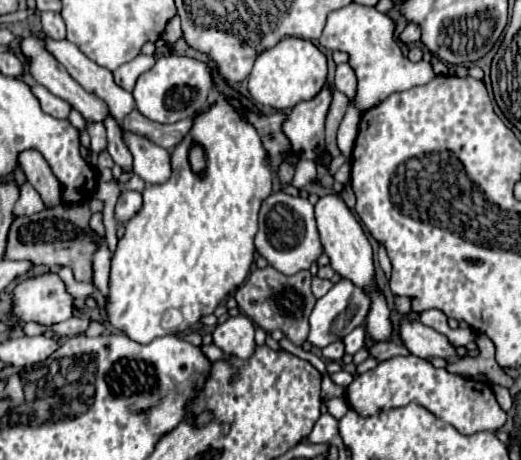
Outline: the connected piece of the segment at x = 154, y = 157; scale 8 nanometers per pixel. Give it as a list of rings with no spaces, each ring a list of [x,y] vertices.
[[[124,132],[124,138],[134,158],[134,174],[138,174],[146,184],[162,184],[170,178],[172,168],[168,150],[130,132]]]

